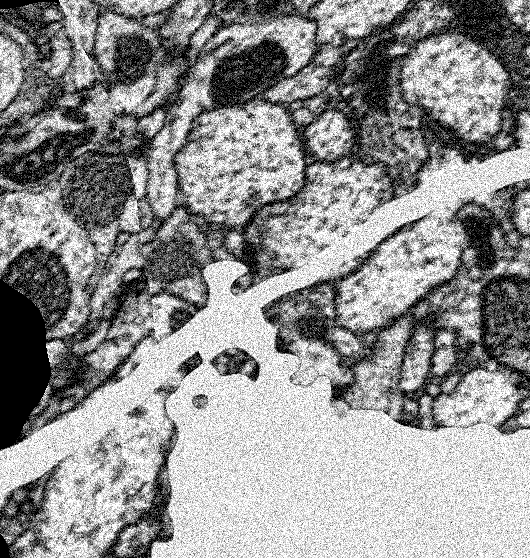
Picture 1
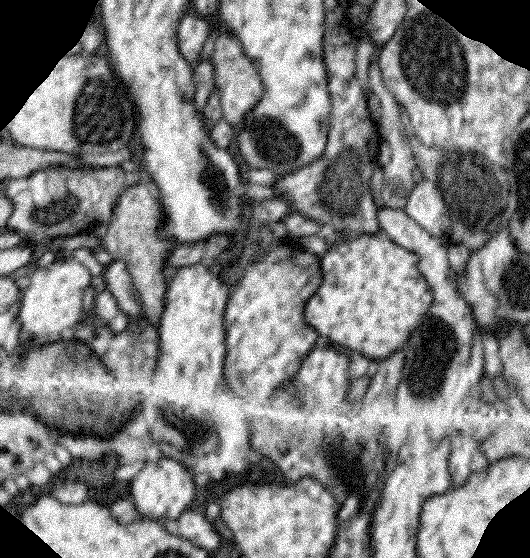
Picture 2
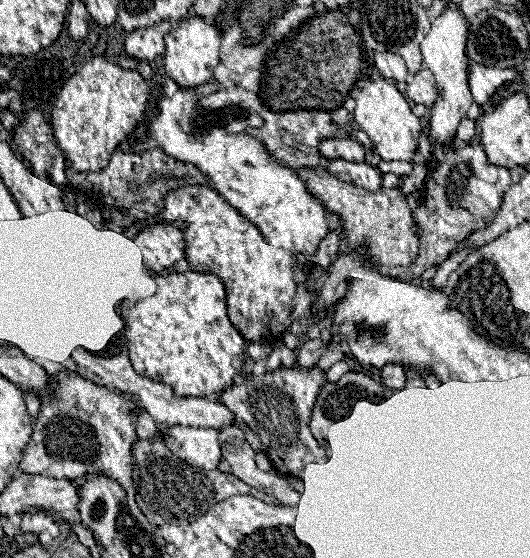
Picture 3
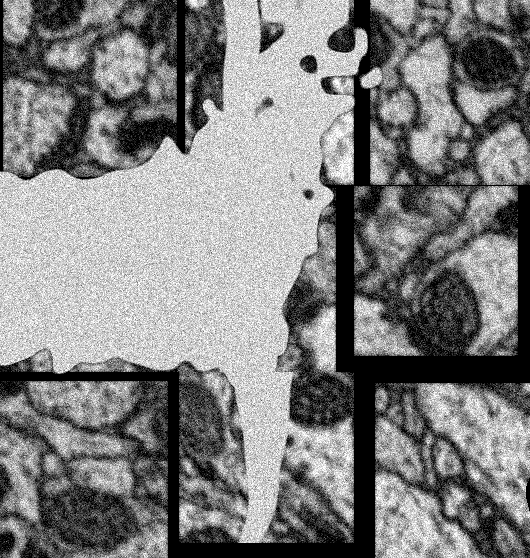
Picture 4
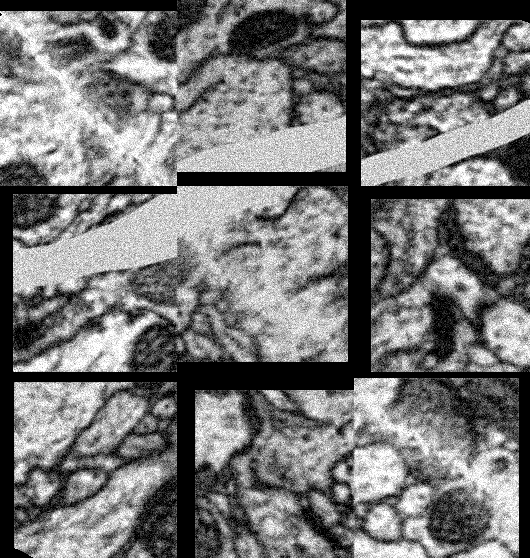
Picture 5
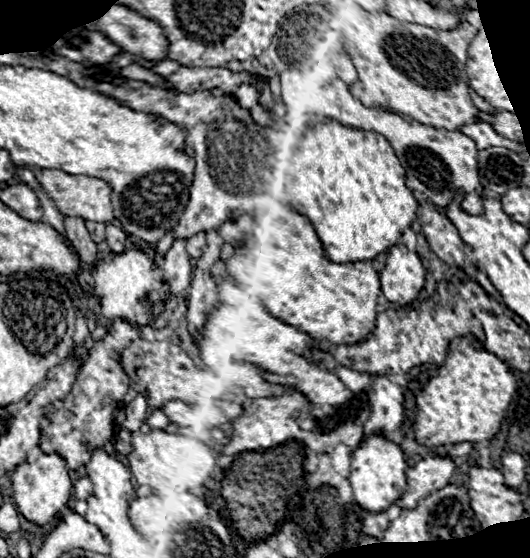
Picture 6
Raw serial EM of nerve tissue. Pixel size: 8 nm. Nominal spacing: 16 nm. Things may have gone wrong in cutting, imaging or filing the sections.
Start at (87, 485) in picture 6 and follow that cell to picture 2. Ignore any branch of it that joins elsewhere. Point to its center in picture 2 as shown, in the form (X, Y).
(8, 239)

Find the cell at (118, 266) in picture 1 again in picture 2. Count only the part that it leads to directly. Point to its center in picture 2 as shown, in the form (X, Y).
(396, 189)

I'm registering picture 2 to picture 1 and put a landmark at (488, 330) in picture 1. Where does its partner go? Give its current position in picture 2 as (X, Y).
(93, 358)

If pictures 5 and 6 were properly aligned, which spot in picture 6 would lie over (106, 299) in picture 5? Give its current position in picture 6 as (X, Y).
(189, 116)

